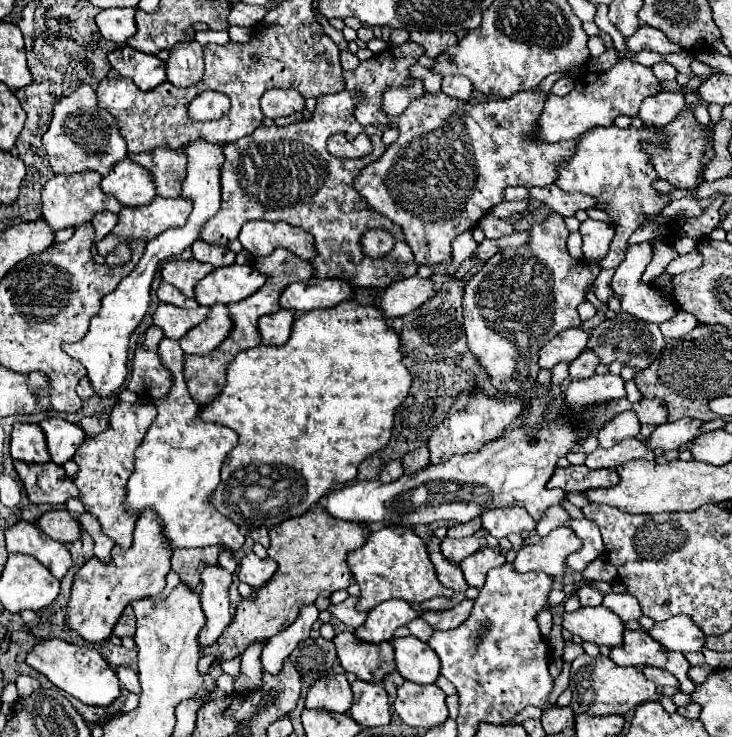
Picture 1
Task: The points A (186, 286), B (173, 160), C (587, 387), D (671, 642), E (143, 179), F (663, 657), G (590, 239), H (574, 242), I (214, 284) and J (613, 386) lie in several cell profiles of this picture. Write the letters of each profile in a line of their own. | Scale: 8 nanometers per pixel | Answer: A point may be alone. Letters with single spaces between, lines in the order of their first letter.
A
B
C J
D
E
F
G
H
I

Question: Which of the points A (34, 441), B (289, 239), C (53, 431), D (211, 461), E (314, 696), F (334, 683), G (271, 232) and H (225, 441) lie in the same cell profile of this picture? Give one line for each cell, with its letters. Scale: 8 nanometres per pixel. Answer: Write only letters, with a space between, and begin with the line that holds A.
A
B G
C
D H
E F

